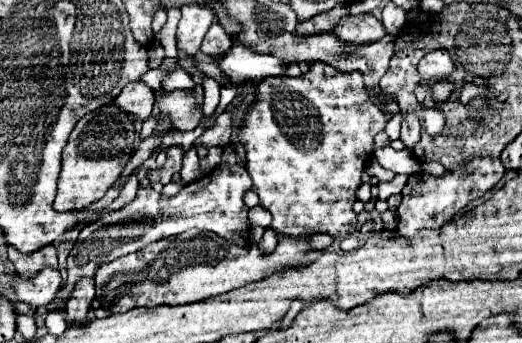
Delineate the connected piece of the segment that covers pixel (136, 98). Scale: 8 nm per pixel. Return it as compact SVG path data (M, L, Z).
M129 82L121 94L111 102L119 110L137 116L139 120L147 120L151 116L153 104L155 104L155 92L147 88L143 82Z

